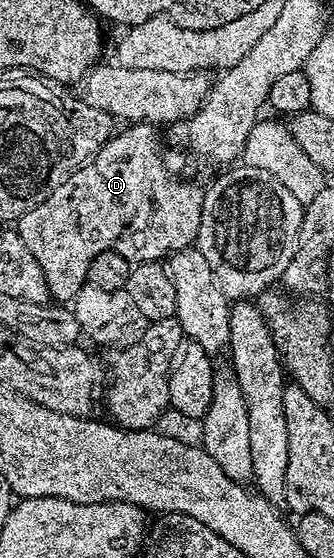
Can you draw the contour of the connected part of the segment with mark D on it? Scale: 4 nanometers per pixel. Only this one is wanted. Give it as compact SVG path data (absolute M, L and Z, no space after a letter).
M136 122L123 129L127 130L121 131L120 134L118 131L114 136L108 138L107 143L100 148L90 161L84 163L79 170L75 170L63 184L54 188L52 194L43 203L37 204L37 208L25 212L17 221L17 230L19 234L25 236L29 251L37 258L37 263L41 266L45 280L48 282L50 297L56 303L67 304L75 299L79 289L86 283L87 269L93 260L93 256L101 256L101 252L112 250L128 258L132 264L138 264L140 262L159 262L160 260L166 259L174 251L185 250L196 245L199 237L199 229L201 228L201 208L203 207L204 187L202 185L200 187L194 186L191 182L182 182L167 167L167 162L163 159L163 146L159 143L158 132L155 131L158 129L154 125L145 122Z

